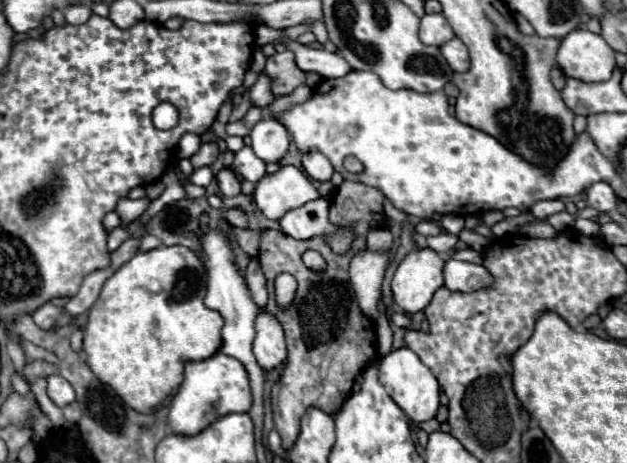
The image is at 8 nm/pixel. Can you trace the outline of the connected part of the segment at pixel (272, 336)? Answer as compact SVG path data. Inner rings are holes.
M260 311L256 317L256 339L252 345L254 357L264 373L280 367L286 359L286 341L284 331L276 317Z

